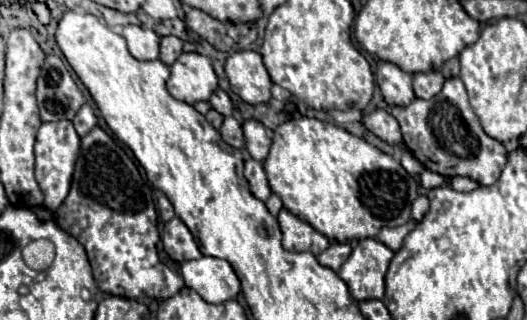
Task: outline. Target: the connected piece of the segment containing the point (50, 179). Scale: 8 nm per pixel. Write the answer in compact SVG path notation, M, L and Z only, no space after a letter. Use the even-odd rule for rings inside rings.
M57 120L57 122L43 122L37 132L35 142L35 180L45 194L45 206L49 210L57 210L63 200L69 194L71 188L71 176L75 170L75 162L81 150L81 138L77 136L73 124L69 120Z

